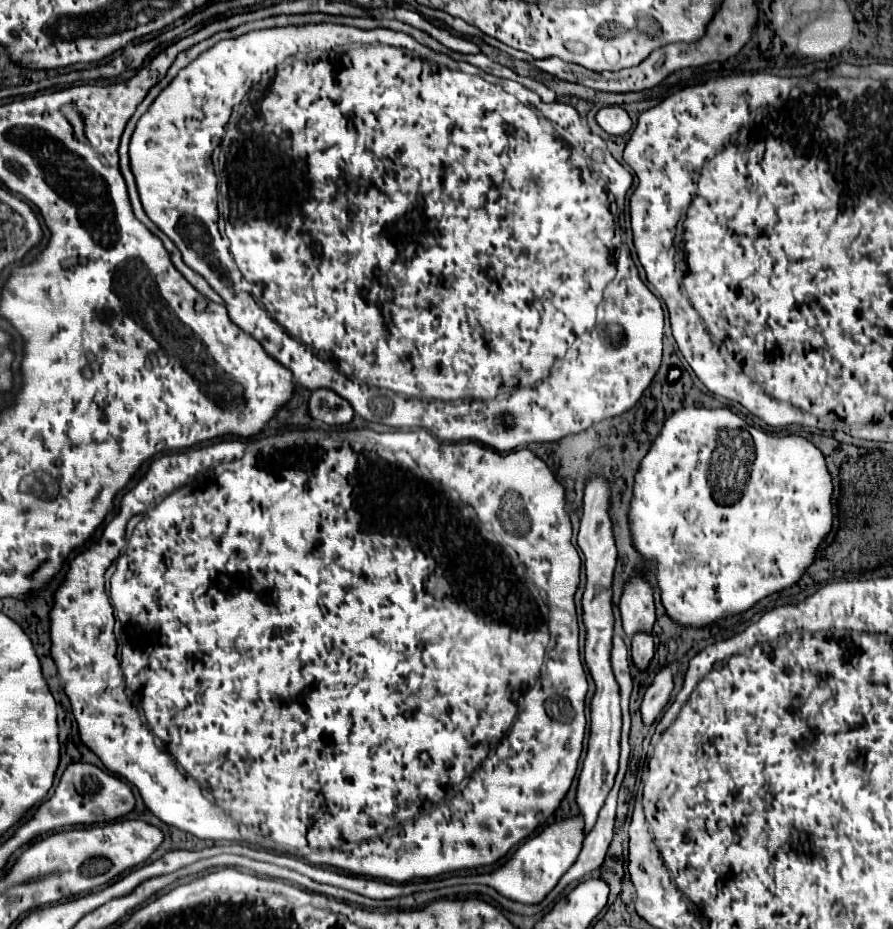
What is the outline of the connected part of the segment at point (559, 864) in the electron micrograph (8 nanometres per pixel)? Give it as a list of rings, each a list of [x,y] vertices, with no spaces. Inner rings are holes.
[[[569,818],[557,824],[547,826],[541,834],[527,840],[519,846],[513,856],[495,872],[489,874],[469,875],[469,884],[482,884],[497,890],[501,896],[519,902],[519,904],[539,904],[559,882],[559,878],[571,868],[581,852],[583,834],[581,834],[581,818]]]

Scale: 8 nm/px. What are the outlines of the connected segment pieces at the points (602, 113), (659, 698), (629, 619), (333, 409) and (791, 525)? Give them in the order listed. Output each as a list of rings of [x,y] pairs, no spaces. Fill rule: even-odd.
[[[603,106],[597,112],[595,120],[607,134],[615,134],[615,136],[625,134],[631,128],[631,118],[621,106]]]
[[[663,668],[655,676],[653,684],[647,688],[641,704],[641,718],[645,726],[651,726],[657,720],[657,716],[663,712],[663,708],[669,702],[671,690],[673,690],[673,674],[669,668]]]
[[[635,574],[631,578],[631,582],[625,586],[619,608],[623,618],[623,632],[627,636],[635,636],[637,632],[651,634],[651,626],[655,622],[655,606],[651,586],[643,576]]]
[[[325,388],[311,392],[307,410],[313,420],[321,420],[331,426],[347,424],[353,418],[353,408],[349,406],[349,402],[345,402],[339,394],[333,394],[331,390]]]
[[[681,408],[673,412],[665,422],[655,440],[649,446],[649,452],[641,460],[641,466],[637,468],[637,474],[633,478],[633,496],[629,502],[629,530],[631,530],[631,542],[637,554],[655,566],[655,578],[657,588],[661,592],[661,604],[667,612],[667,616],[677,622],[679,626],[695,626],[705,628],[715,622],[721,622],[727,616],[737,616],[753,608],[759,600],[781,592],[785,588],[791,588],[801,580],[805,570],[813,564],[817,550],[821,542],[827,538],[827,534],[833,528],[833,480],[827,470],[825,458],[817,446],[813,446],[807,438],[801,436],[773,436],[765,434],[754,426],[749,426],[733,414],[729,408]]]

